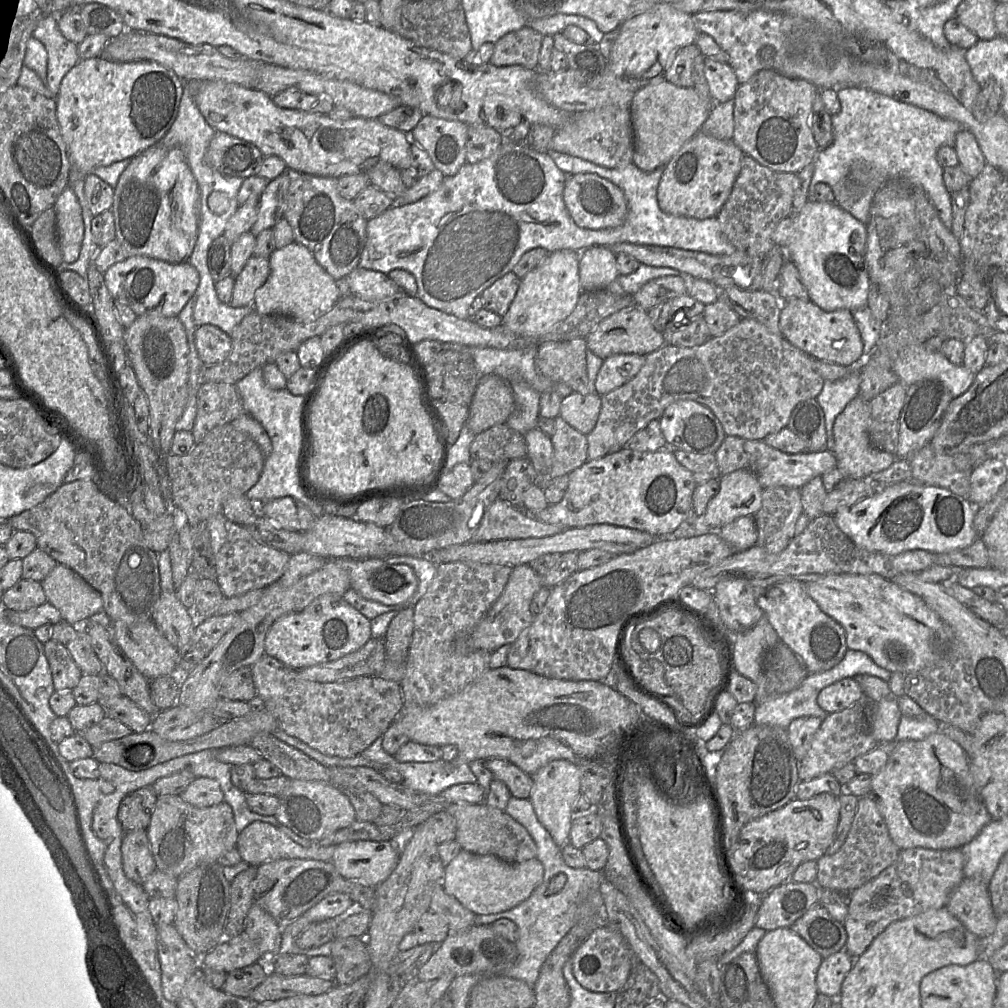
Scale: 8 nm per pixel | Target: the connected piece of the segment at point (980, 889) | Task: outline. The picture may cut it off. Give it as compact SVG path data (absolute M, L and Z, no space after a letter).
M964 877L945 907L979 938L992 935L996 929L998 917L991 906L988 885L980 878Z

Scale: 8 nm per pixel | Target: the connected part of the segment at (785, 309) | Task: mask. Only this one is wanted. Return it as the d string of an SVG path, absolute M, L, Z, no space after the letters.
M787 298L781 304L779 326L782 336L813 359L844 366L857 366L863 353L863 341L852 311L825 311L811 300Z

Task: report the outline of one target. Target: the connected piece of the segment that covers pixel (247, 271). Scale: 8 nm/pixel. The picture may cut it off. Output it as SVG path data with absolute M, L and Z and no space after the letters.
M251 256L236 276L230 305L243 307L253 305L254 295L267 280L270 273L269 259Z

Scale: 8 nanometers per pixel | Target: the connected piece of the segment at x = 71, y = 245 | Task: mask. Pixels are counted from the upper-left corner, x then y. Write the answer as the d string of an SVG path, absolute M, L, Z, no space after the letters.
M70 186L58 197L53 209L56 214L56 232L64 263L75 262L84 237L84 221L78 199Z

